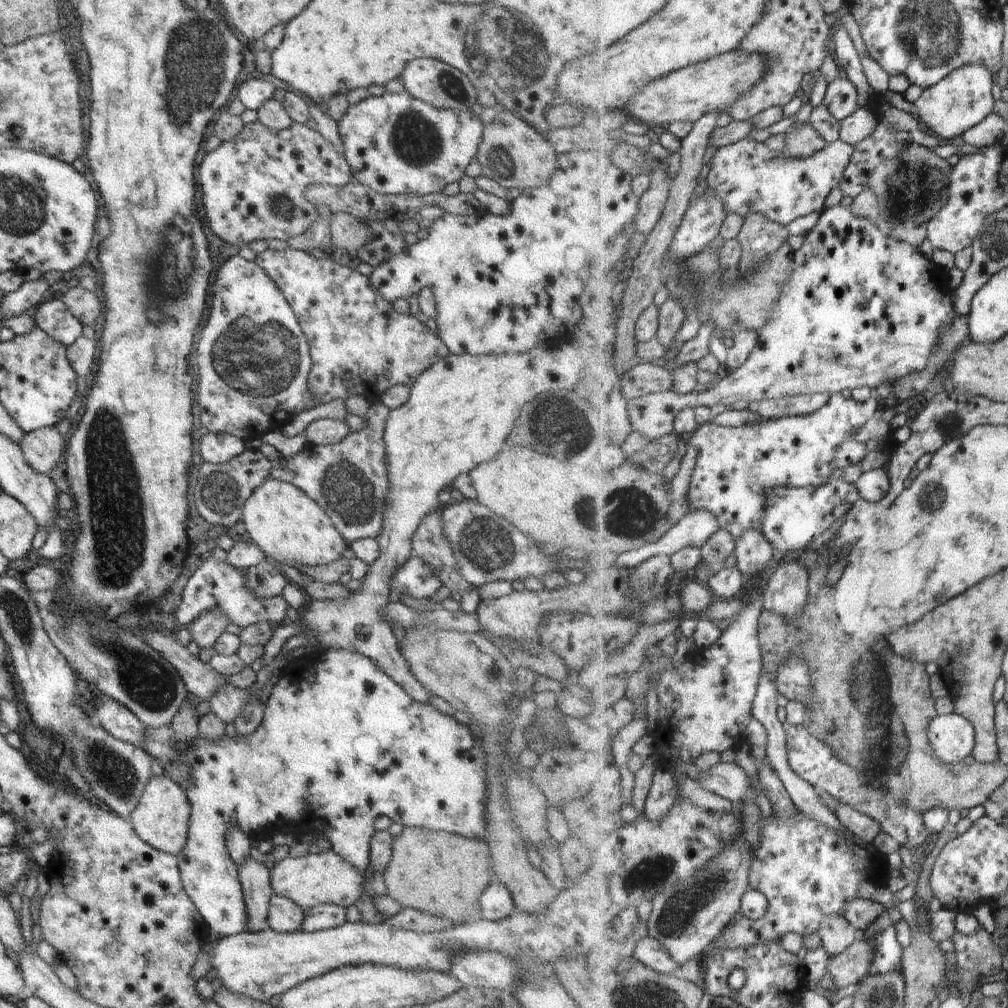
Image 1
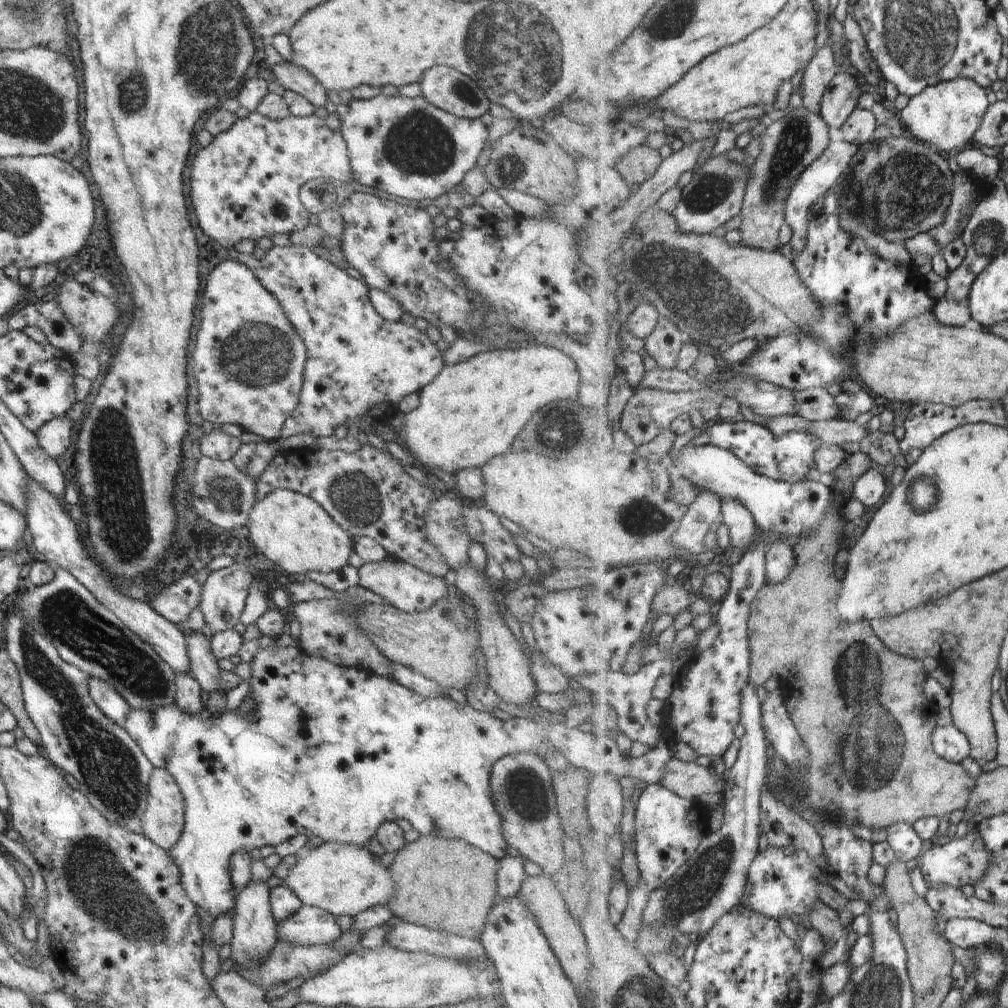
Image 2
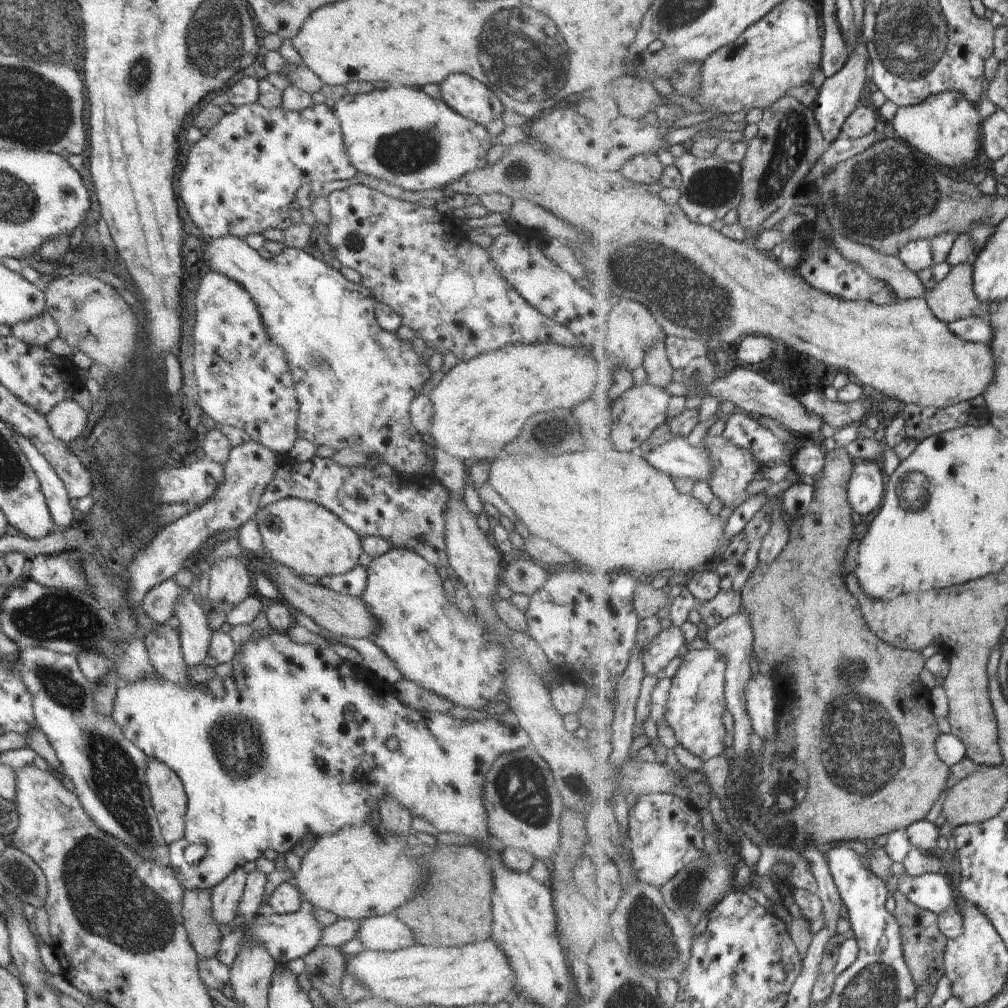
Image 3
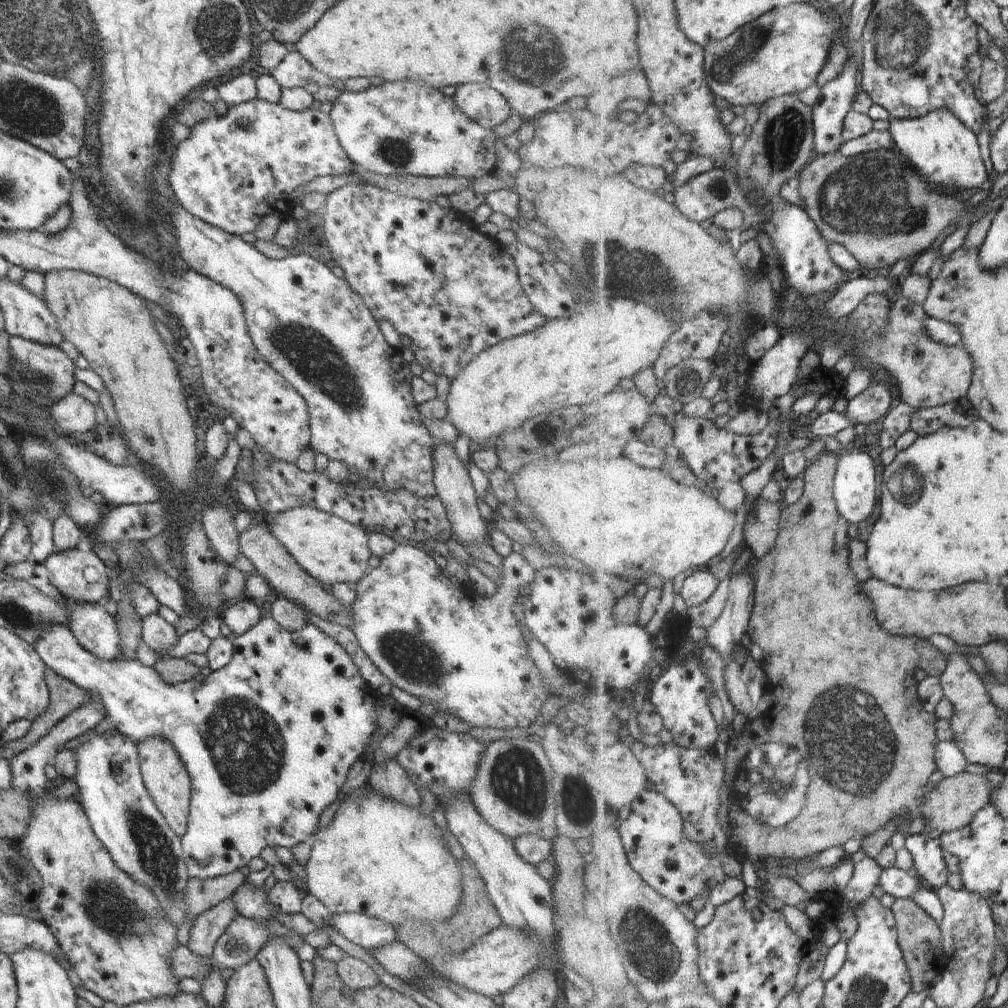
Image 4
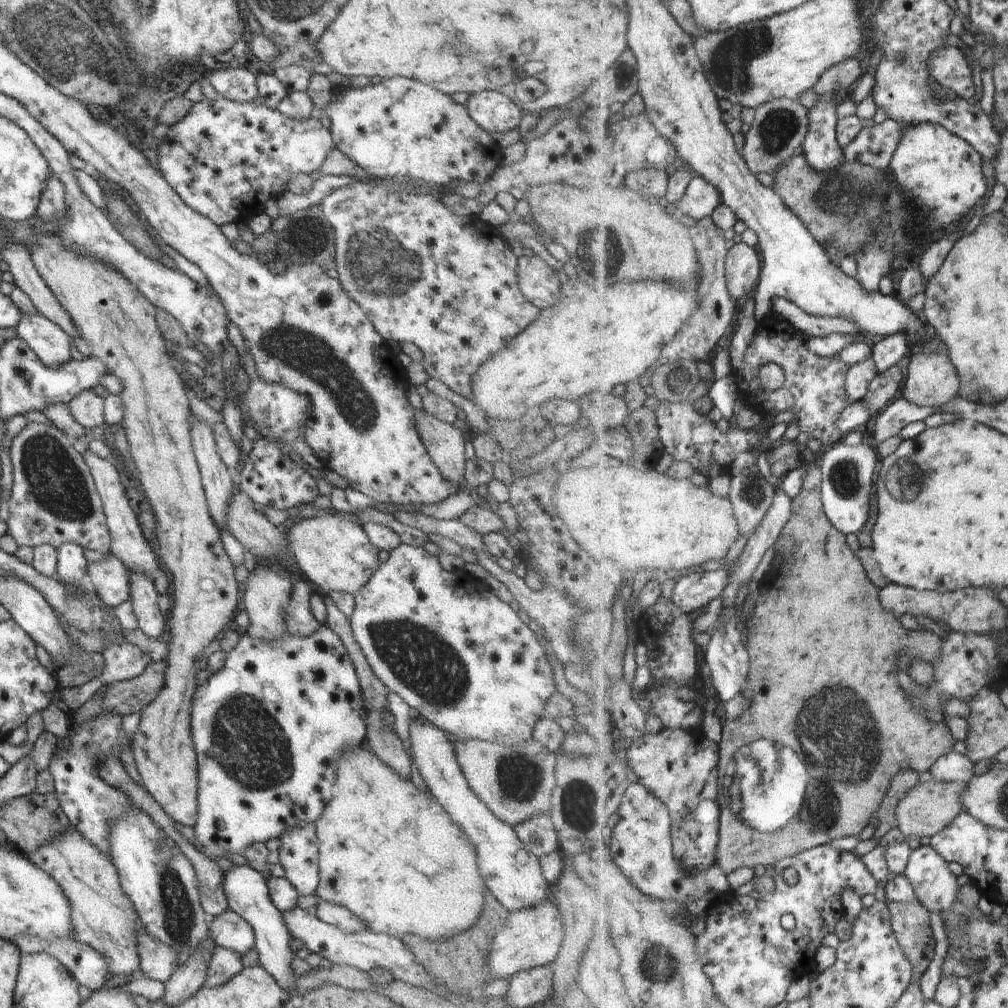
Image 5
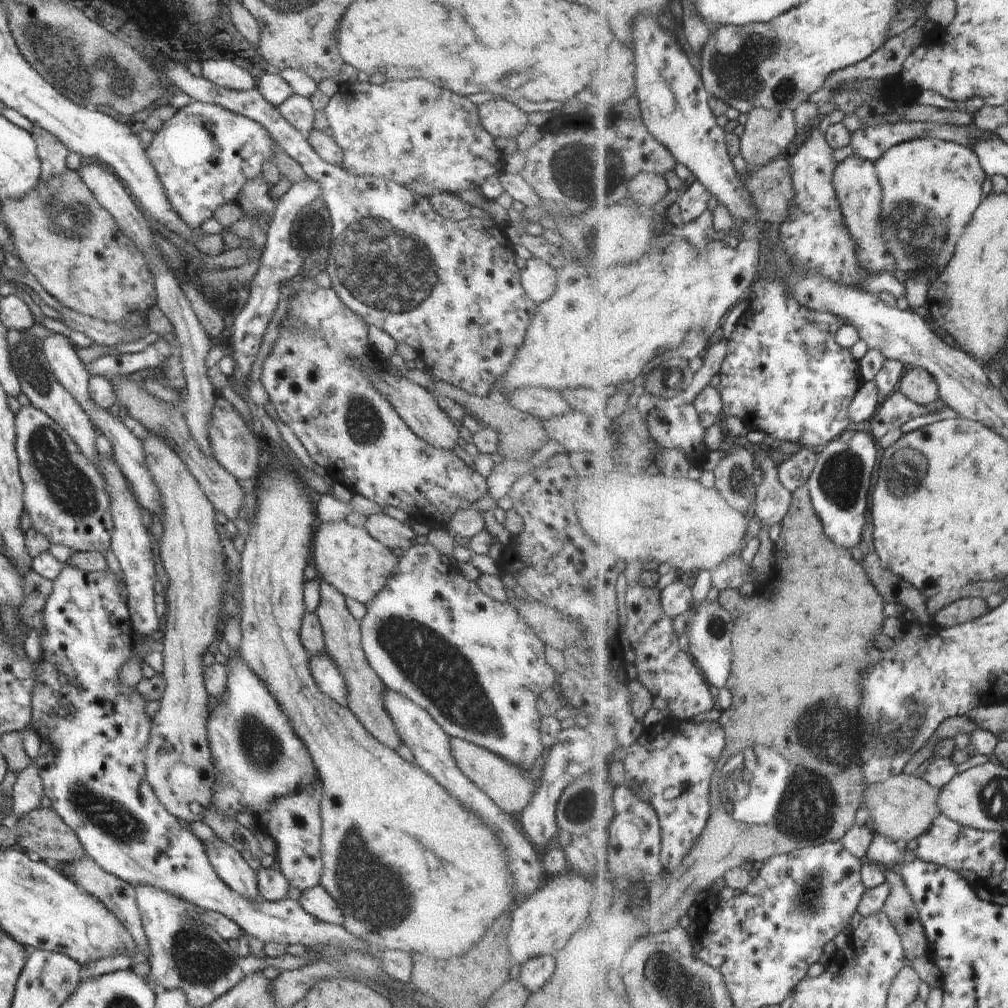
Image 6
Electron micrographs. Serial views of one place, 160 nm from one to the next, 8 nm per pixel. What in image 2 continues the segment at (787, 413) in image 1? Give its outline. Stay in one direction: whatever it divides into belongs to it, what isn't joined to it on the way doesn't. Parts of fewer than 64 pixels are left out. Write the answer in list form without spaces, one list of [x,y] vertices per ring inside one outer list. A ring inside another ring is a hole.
[[[807,388],[796,392],[797,414],[811,421],[825,423],[840,415],[837,397],[827,388]]]

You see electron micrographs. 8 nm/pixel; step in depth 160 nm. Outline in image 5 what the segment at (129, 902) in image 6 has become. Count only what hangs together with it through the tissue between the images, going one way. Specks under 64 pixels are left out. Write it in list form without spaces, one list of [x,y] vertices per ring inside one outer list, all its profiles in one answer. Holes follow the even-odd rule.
[[[143,925],[135,928],[140,957],[140,968],[148,978],[165,983],[178,968],[175,951],[148,934]]]

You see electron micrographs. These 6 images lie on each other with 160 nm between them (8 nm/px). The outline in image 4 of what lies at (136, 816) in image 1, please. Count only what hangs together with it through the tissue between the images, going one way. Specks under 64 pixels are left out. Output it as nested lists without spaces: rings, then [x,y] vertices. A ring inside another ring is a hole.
[[[161,736],[136,741],[142,780],[150,798],[154,801],[168,826],[179,836],[186,834],[189,819],[192,783],[178,751]]]

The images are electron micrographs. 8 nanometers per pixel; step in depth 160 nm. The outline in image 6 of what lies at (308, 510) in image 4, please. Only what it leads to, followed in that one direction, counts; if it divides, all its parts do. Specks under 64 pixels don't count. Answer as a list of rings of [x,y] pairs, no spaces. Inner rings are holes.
[[[346,520],[337,523],[321,523],[313,534],[311,553],[318,572],[317,578],[324,579],[326,583],[334,586],[340,594],[357,600],[363,605],[368,604],[387,585],[387,581],[399,563],[399,556],[394,555],[387,546],[372,538],[372,535],[368,534],[364,527],[355,527]]]

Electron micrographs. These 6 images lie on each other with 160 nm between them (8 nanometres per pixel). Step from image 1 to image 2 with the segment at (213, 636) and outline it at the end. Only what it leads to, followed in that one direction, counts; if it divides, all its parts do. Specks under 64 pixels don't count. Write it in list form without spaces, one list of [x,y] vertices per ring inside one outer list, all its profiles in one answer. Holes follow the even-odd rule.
[[[233,563],[231,566],[212,571],[203,584],[199,605],[204,614],[204,620],[213,632],[225,631],[234,628],[239,622],[244,610],[251,582],[255,571],[242,563]]]

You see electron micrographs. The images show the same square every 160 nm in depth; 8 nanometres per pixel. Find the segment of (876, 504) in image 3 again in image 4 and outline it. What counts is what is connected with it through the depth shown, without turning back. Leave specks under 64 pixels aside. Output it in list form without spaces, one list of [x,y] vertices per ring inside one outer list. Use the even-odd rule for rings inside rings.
[[[857,445],[843,452],[838,465],[834,492],[843,517],[854,524],[868,520],[874,514],[878,498],[880,498],[878,496],[878,472],[876,472],[874,458]]]

